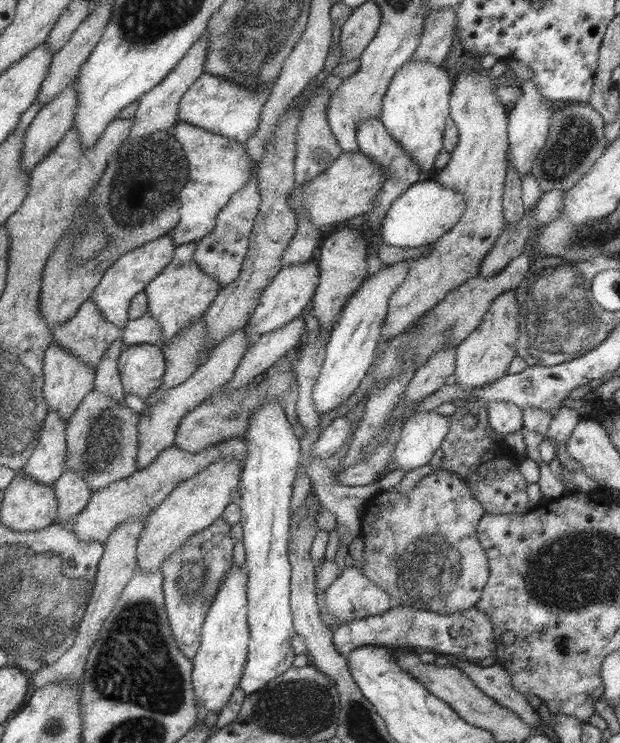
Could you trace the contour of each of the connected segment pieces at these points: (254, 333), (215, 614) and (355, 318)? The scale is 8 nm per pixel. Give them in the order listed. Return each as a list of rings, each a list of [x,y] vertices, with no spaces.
[[[305,262],[299,265],[282,267],[263,289],[257,306],[247,323],[245,336],[251,342],[255,341],[259,335],[271,330],[277,330],[293,318],[304,314],[311,305],[311,297],[315,292],[315,287],[319,282],[318,267],[315,262]]]
[[[231,564],[231,568],[225,572],[221,584],[215,594],[212,604],[207,610],[202,630],[200,633],[200,646],[192,662],[192,691],[195,694],[195,702],[197,708],[203,708],[205,712],[218,713],[229,700],[231,692],[238,688],[247,657],[248,646],[248,629],[246,622],[246,599],[247,594],[247,572],[245,568],[240,568],[235,564]]]
[[[406,260],[389,266],[383,265],[377,273],[365,278],[343,305],[324,345],[325,359],[311,389],[313,407],[319,412],[319,416],[329,414],[340,407],[365,378],[375,355],[377,340],[381,336],[381,325],[389,307],[389,296],[405,279],[408,270],[406,266]]]

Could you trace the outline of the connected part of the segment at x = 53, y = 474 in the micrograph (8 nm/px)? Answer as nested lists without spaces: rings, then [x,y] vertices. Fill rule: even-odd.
[[[47,409],[37,444],[19,471],[35,482],[52,485],[66,470],[65,427],[65,420],[55,410]]]

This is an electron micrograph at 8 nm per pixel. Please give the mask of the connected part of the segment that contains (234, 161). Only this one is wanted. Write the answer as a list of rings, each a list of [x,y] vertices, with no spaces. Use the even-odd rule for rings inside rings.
[[[180,121],[176,122],[170,131],[172,138],[181,148],[186,161],[187,174],[186,182],[178,196],[177,207],[180,208],[180,219],[169,232],[173,244],[177,246],[196,242],[211,232],[217,213],[225,207],[233,194],[244,188],[251,174],[250,159],[241,143]]]

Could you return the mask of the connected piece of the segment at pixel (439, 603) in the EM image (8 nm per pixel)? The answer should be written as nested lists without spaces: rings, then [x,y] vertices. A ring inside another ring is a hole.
[[[435,469],[417,480],[409,492],[378,490],[365,502],[363,512],[363,561],[356,564],[361,574],[382,588],[393,604],[441,615],[461,613],[476,604],[488,578],[487,554],[477,536],[477,523],[485,512],[453,472]]]

